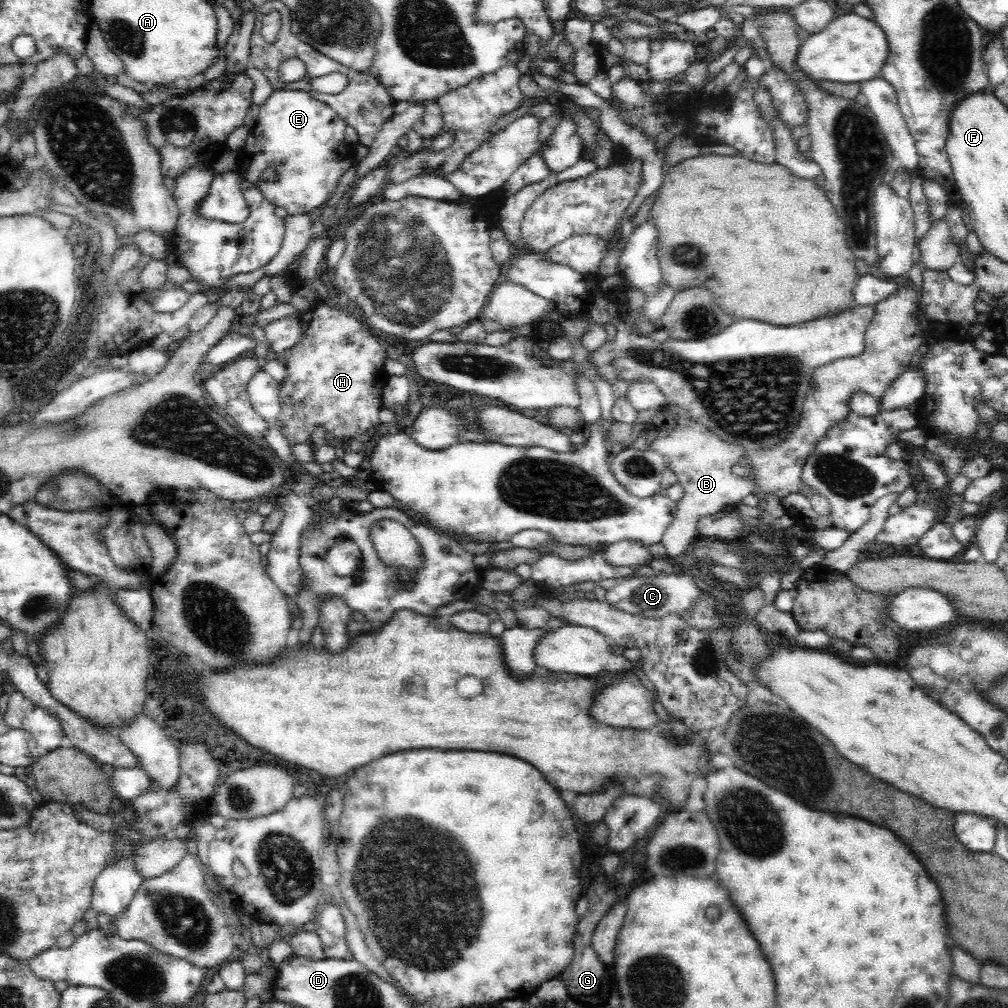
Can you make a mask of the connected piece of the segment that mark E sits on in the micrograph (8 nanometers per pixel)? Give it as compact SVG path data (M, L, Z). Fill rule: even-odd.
M272 88L270 96L259 106L247 144L239 152L236 170L281 214L304 215L330 200L336 194L340 178L356 164L355 146L344 137L346 126L329 106L307 92ZM266 168L275 172L271 181L262 179Z

